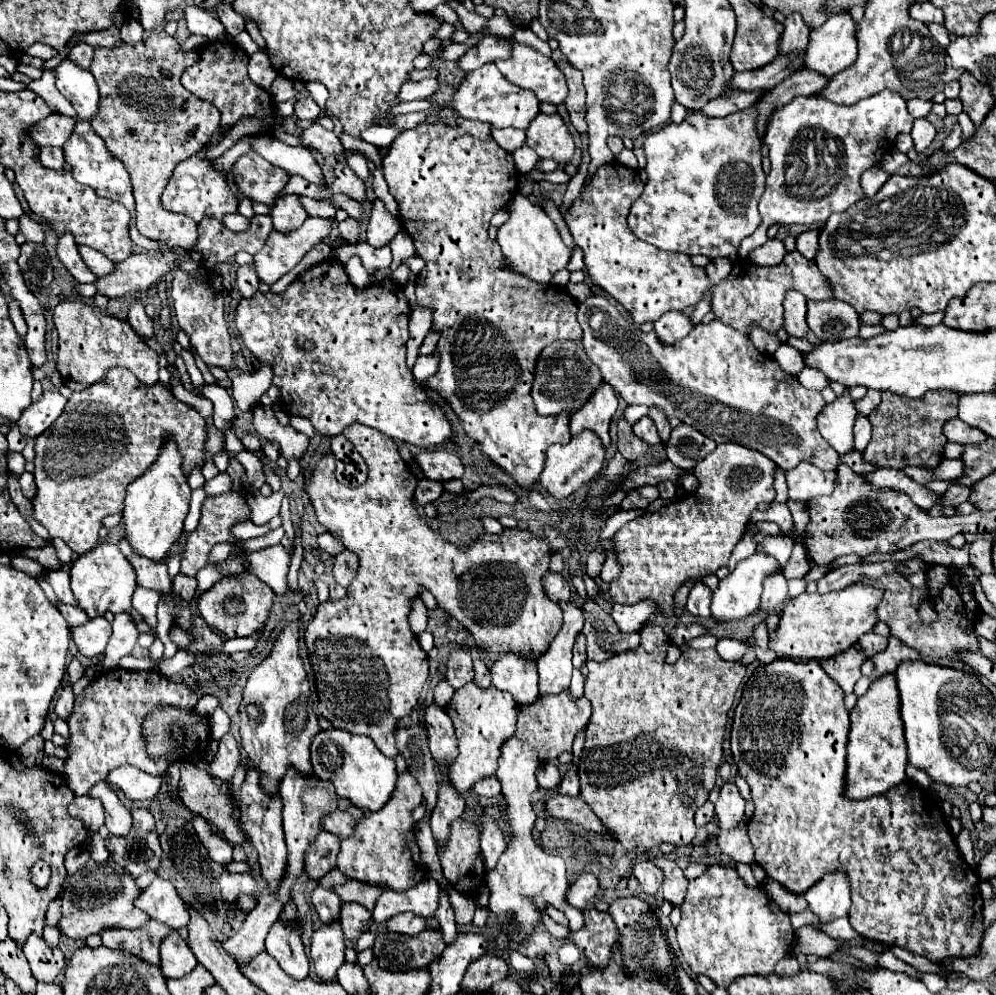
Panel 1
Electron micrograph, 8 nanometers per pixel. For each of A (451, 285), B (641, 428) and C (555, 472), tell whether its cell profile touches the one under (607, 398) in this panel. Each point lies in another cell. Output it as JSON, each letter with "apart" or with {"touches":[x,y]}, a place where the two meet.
{"A":{"touches":[568,427]},"B":"apart","C":{"touches":[592,432]}}

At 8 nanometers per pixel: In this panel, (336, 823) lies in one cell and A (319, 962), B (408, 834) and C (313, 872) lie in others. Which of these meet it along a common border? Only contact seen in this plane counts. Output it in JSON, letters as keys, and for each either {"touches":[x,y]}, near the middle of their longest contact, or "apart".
{"A":"apart","B":{"touches":[353,827]},"C":{"touches":[332,833]}}

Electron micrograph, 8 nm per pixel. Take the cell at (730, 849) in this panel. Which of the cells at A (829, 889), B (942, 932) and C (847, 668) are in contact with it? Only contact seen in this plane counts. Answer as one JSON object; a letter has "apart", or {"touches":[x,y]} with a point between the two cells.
{"A":"apart","B":{"touches":[750,842]},"C":"apart"}

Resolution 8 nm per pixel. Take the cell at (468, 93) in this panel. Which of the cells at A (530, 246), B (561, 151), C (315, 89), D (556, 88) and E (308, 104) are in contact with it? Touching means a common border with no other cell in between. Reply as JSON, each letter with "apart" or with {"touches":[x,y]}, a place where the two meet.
{"A":"apart","B":{"touches":[532,120]},"C":"apart","D":{"touches":[515,84]},"E":"apart"}

